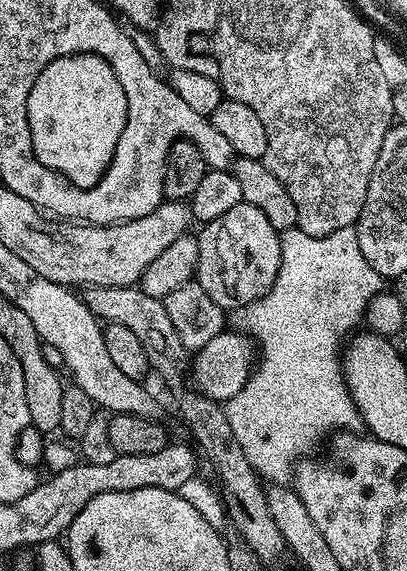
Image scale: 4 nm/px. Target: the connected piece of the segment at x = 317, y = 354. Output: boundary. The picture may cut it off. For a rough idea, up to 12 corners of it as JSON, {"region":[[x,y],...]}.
{"region":[[355,228],[280,233],[274,287],[231,314],[258,350],[226,403],[287,482],[356,431],[347,338],[386,285]]}

